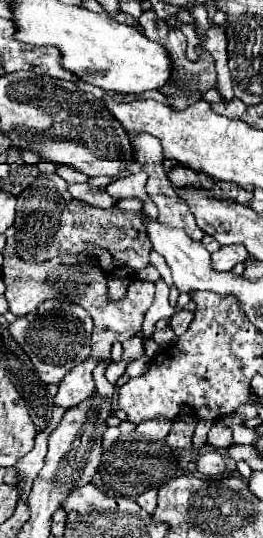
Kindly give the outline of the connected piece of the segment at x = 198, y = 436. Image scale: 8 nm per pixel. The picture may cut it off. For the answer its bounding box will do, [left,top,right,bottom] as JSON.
[192,420,214,449]

